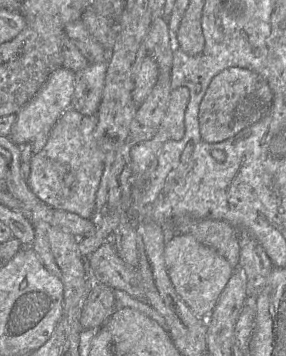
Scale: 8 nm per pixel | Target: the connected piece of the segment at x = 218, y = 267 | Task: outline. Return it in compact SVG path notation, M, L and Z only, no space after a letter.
M191 235L169 236L165 244L164 258L170 280L178 296L196 316L207 319L234 269L216 250L199 243Z

